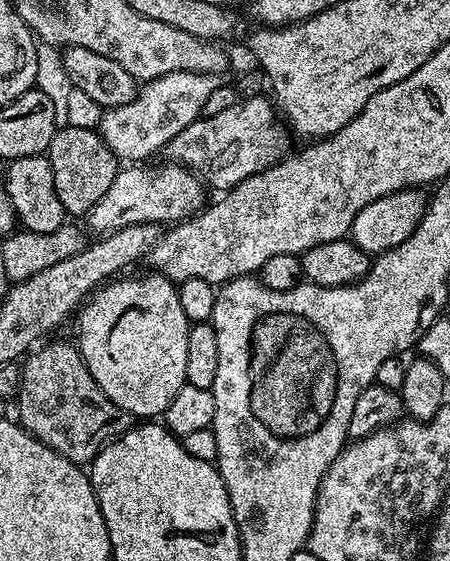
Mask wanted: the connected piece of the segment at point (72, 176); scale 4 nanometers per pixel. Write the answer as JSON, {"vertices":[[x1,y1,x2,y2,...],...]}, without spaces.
{"vertices":[[65,125,55,132,51,140,47,157,51,164,51,176,55,176,55,193,59,196,59,204,63,204,66,215,88,215,115,180,119,169,119,159,107,148,97,130,75,128]]}

